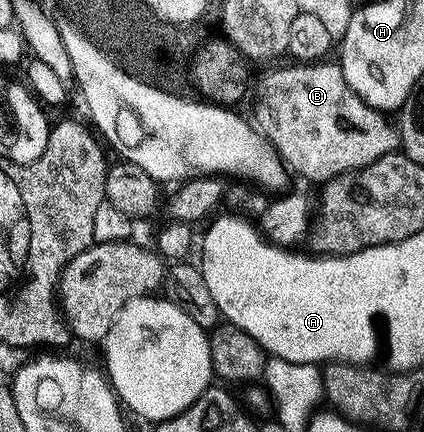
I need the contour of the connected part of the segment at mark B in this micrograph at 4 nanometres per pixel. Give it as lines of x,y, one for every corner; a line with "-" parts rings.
296,63
293,64
293,69
274,70
273,73
270,74
260,85
260,98
256,101
256,119
254,118
255,124
258,126
260,133
272,142
272,146
279,153
281,161
283,161
287,168
300,179
304,179
304,137
308,137
308,143
312,143
310,137
320,137
320,145
316,145
314,149
320,149
320,165
322,165
322,173
324,173
324,175
322,175
322,183
329,183
336,177
343,177
345,173
354,173
358,169
370,167
374,163
390,158
389,156
395,151
395,149
399,150
401,148
400,134
397,126
393,124
393,122
391,125
391,123
388,122
391,120
389,120
385,114
380,113
374,107
367,105
367,103
353,91
350,87
350,83
346,83
344,73
340,70
339,64
328,64
329,63

